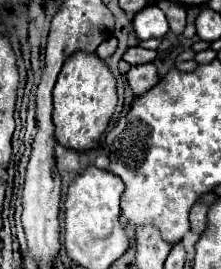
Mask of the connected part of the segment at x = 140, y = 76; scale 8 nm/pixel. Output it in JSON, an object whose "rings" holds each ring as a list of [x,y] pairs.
{"rings":[[[154,64],[132,66],[132,68],[128,70],[126,78],[128,78],[128,84],[130,84],[130,88],[134,90],[136,96],[142,96],[144,92],[148,92],[148,90],[160,80],[158,70],[156,70]]]}

